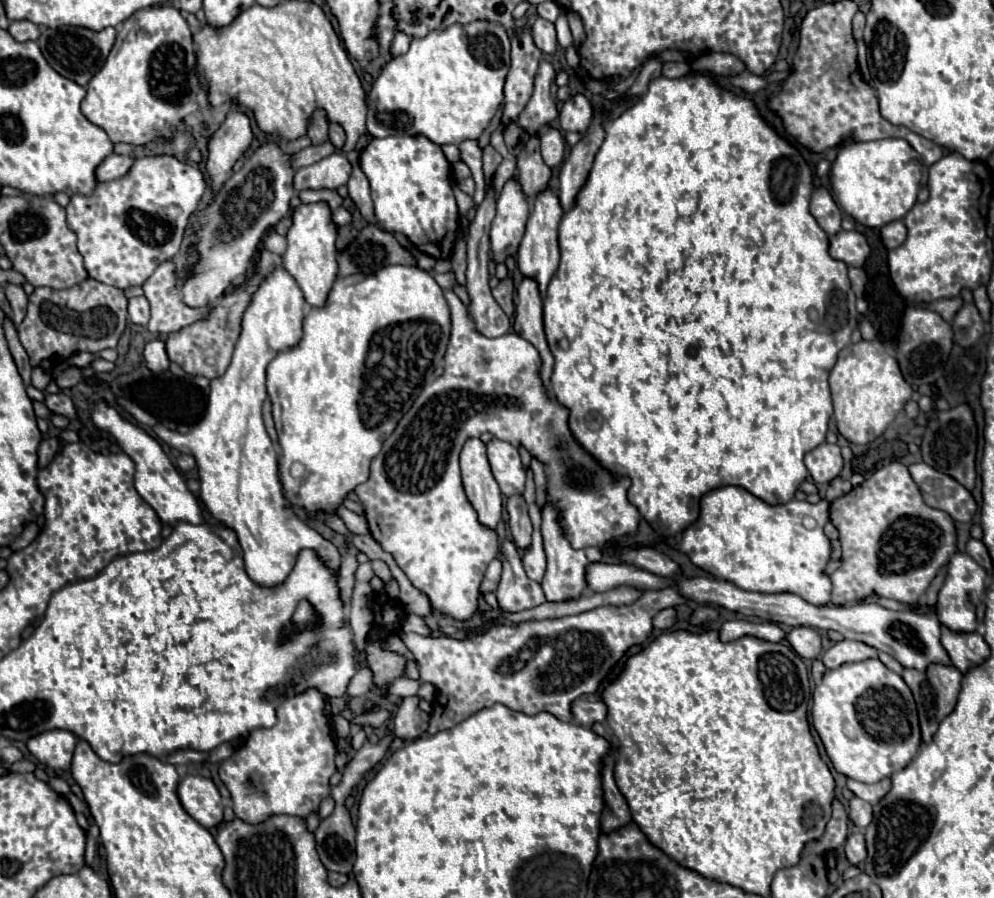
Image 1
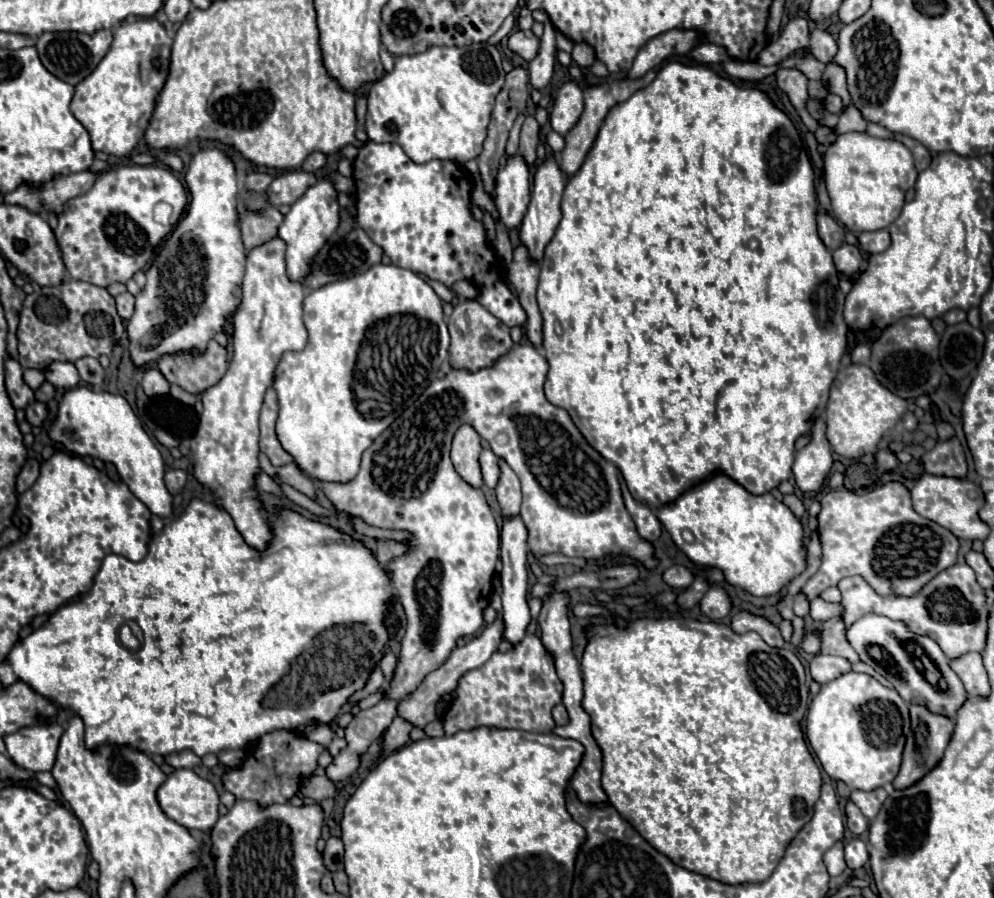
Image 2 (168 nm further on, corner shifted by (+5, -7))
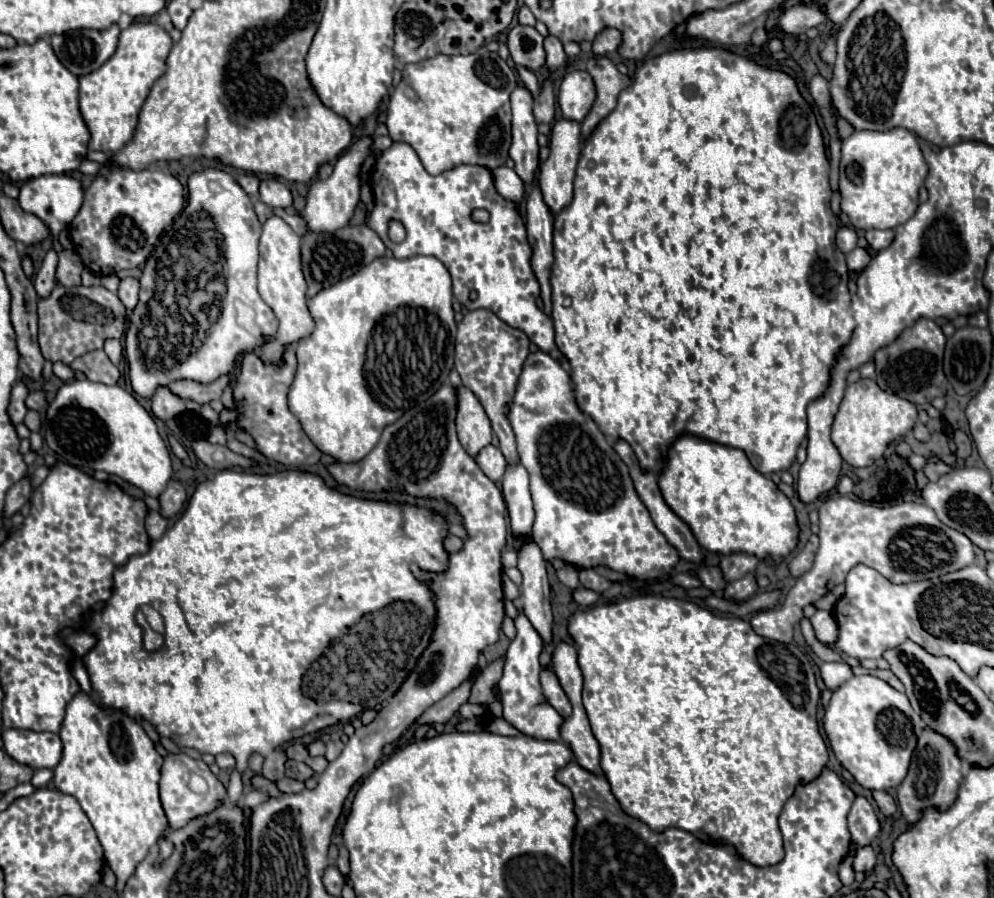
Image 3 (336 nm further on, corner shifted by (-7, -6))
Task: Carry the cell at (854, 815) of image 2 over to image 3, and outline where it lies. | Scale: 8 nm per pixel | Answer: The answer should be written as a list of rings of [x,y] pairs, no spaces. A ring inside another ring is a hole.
[[[856,797],[852,811],[848,815],[848,827],[852,833],[852,841],[856,841],[858,847],[870,845],[874,841],[874,837],[880,831],[880,823],[878,823],[874,807],[868,803],[868,799]]]

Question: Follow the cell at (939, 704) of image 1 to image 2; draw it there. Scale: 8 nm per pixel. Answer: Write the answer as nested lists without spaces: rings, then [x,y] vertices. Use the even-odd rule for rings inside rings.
[[[910,706],[910,720],[912,720],[914,740],[908,740],[906,750],[904,750],[904,756],[902,756],[900,772],[894,778],[894,782],[892,782],[892,786],[896,790],[910,788],[918,780],[922,780],[942,760],[944,750],[946,750],[946,746],[948,746],[948,742],[952,738],[952,732],[954,732],[954,722],[952,720],[948,720],[946,716],[932,714],[932,712],[928,712],[926,708],[920,708],[920,706]]]

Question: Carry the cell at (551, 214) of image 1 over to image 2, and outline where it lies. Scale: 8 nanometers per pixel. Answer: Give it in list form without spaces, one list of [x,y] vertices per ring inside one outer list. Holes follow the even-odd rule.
[[[546,158],[534,172],[534,184],[532,184],[532,198],[528,204],[528,210],[524,214],[522,220],[522,228],[520,228],[520,240],[522,244],[528,246],[530,256],[534,260],[540,260],[540,256],[544,254],[544,244],[548,244],[548,240],[552,240],[552,232],[556,232],[556,226],[560,224],[560,198],[564,192],[564,184],[568,182],[568,176],[560,170],[556,158]]]

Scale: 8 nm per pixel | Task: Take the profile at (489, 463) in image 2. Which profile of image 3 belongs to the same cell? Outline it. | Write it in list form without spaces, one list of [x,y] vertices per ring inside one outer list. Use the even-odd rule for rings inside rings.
[[[486,445],[486,447],[478,453],[476,463],[480,465],[480,469],[482,469],[492,481],[500,481],[500,479],[504,477],[506,461],[504,461],[504,455],[500,453],[498,447]]]

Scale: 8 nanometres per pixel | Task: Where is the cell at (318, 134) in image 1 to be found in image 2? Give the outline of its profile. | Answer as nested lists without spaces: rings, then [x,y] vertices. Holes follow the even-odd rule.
[[[314,152],[314,154],[310,154],[310,156],[304,160],[302,170],[304,170],[304,172],[318,172],[324,164],[326,164],[326,156],[324,156],[322,152]]]

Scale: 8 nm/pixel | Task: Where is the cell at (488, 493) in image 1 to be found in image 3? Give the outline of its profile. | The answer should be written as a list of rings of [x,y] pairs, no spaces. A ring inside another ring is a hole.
[[[466,387],[458,389],[458,415],[456,415],[458,439],[470,457],[476,457],[482,447],[492,441],[492,425],[484,415],[482,403]]]

